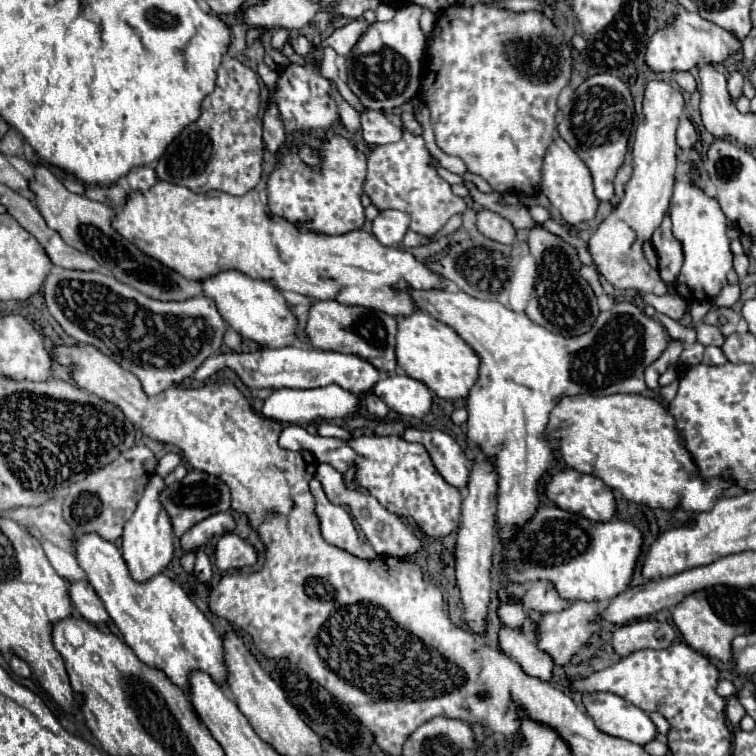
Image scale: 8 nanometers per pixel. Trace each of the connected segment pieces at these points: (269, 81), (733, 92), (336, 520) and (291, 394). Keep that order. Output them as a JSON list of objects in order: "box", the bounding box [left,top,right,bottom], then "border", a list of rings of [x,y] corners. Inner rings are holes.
[{"box":[258,62,278,94],"border":[[[262,62],[262,64],[258,64],[258,76],[260,76],[262,82],[266,84],[268,94],[276,92],[276,82],[278,82],[278,72],[276,72],[276,70],[270,70],[270,68]]]},{"box":[728,72,744,100],"border":[[[730,72],[728,76],[728,92],[732,100],[738,100],[742,96],[742,86],[744,86],[744,76],[740,72]]]},{"box":[310,478,378,560],"border":[[[316,478],[310,480],[310,492],[316,502],[314,512],[320,522],[320,534],[328,544],[338,546],[358,558],[366,558],[366,560],[378,558],[378,554],[374,552],[374,548],[370,548],[370,544],[360,542],[350,514],[342,506],[336,506],[326,498],[326,494]]]},{"box":[262,384,360,424],"border":[[[330,384],[326,388],[312,388],[312,390],[292,390],[292,388],[280,388],[274,390],[270,398],[264,400],[262,414],[266,418],[278,420],[282,424],[310,424],[316,418],[324,420],[336,420],[336,418],[346,418],[354,416],[360,410],[360,400],[356,394],[344,390],[338,384]]]}]

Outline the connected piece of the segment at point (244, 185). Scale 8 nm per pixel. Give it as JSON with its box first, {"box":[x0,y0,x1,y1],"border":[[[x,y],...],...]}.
{"box":[156,56,262,196],"border":[[[224,56],[216,88],[202,102],[202,114],[172,140],[156,164],[158,180],[186,186],[194,192],[222,190],[242,196],[256,188],[262,176],[262,120],[260,120],[260,86],[256,74],[240,60]]]}

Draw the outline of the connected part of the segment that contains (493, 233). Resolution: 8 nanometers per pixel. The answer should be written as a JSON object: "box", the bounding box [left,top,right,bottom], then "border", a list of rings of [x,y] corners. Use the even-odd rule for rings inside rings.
{"box":[478,210,516,244],"border":[[[490,210],[478,212],[478,230],[486,238],[502,242],[502,244],[514,244],[514,240],[516,240],[514,226],[506,218],[502,218],[500,214],[490,212]]]}

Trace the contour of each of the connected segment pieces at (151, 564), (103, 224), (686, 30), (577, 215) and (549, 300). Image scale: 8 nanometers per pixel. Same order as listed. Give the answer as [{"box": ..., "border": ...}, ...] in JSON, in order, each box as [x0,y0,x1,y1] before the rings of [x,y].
[{"box":[122,474,174,582],"border":[[[152,474],[152,478],[146,484],[146,490],[142,494],[142,498],[138,500],[138,506],[132,514],[132,518],[126,522],[124,526],[124,534],[122,534],[122,556],[128,564],[128,570],[132,574],[134,580],[142,582],[148,580],[150,576],[162,572],[172,556],[174,556],[174,534],[172,534],[172,522],[168,512],[164,510],[164,506],[160,504],[160,494],[164,490],[164,478],[158,474]]]},{"box":[32,166,202,302],"border":[[[36,166],[34,176],[36,176],[36,180],[32,182],[32,190],[36,194],[36,206],[38,206],[40,214],[44,216],[46,224],[52,230],[56,230],[68,246],[92,256],[98,262],[98,266],[102,268],[102,272],[112,274],[122,284],[128,284],[128,286],[136,288],[138,292],[146,294],[148,298],[162,300],[162,302],[188,300],[188,298],[202,294],[200,282],[186,280],[182,274],[160,264],[158,260],[150,258],[140,248],[136,248],[130,240],[122,238],[112,228],[112,220],[114,220],[116,212],[110,206],[96,202],[96,200],[90,200],[86,196],[78,196],[78,194],[68,192],[66,186],[44,166]]]},{"box":[644,10,740,72],"border":[[[682,10],[666,20],[666,24],[654,32],[646,46],[644,64],[652,72],[688,72],[694,66],[702,64],[702,60],[710,64],[722,64],[730,54],[734,54],[740,48],[740,42],[734,34],[726,32],[724,28],[718,28],[716,24],[704,20],[702,16]]]},{"box":[540,138,598,224],"border":[[[562,138],[554,140],[552,146],[544,154],[540,192],[550,200],[550,204],[562,214],[562,218],[568,224],[580,224],[580,222],[594,220],[594,214],[598,210],[598,200],[594,196],[590,170],[586,168],[586,164],[580,160],[580,156]]]},{"box":[526,228,600,336],"border":[[[542,228],[530,230],[528,248],[538,264],[536,286],[526,308],[526,314],[530,316],[530,320],[562,336],[582,334],[590,330],[590,324],[594,324],[600,310],[590,284],[580,276],[582,262],[578,258],[578,250],[566,240],[562,240],[560,236],[554,236]]]}]

